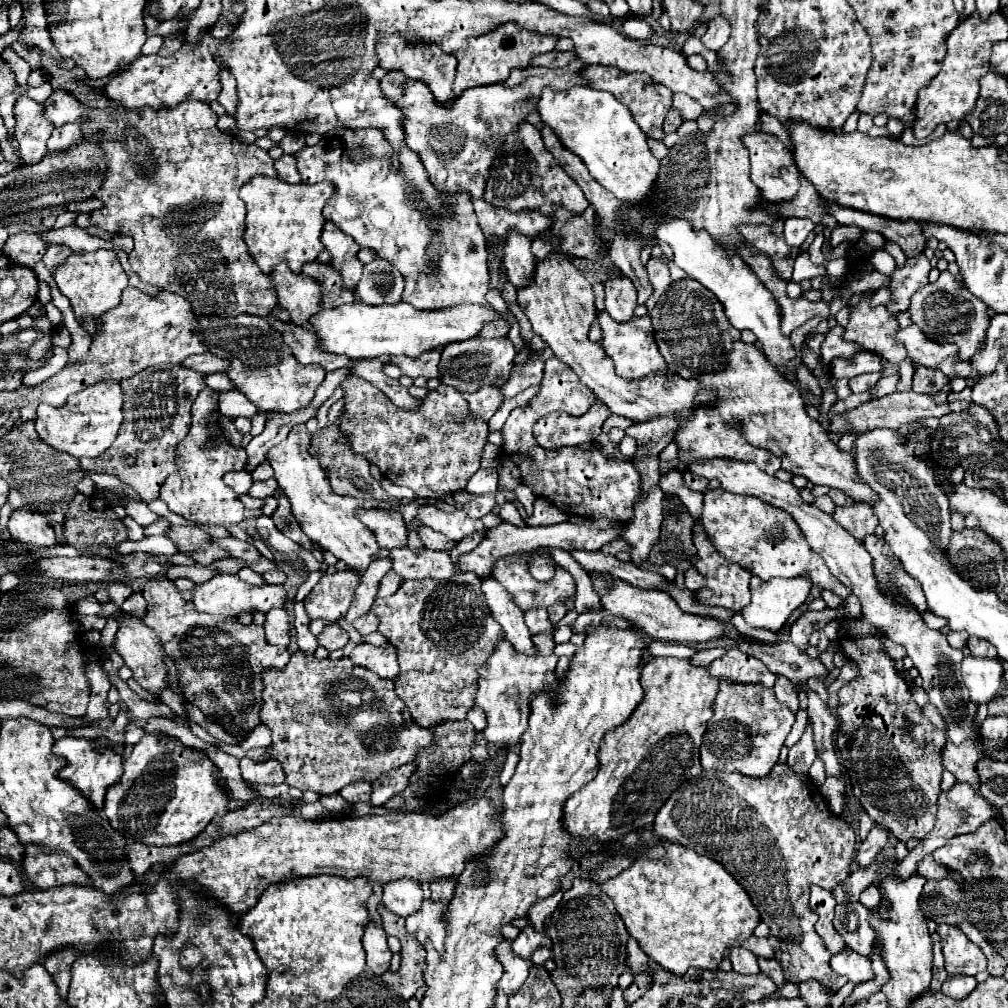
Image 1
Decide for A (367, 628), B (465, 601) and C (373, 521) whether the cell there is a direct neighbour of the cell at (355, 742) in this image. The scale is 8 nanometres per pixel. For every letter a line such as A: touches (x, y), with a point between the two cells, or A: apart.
A: apart
B: touches (407, 708)
C: apart

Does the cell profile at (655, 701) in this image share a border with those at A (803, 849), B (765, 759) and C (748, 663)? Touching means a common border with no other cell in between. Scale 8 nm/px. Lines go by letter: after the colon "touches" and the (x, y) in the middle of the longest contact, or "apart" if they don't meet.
A: touches (671, 794)
B: touches (706, 726)
C: touches (711, 674)

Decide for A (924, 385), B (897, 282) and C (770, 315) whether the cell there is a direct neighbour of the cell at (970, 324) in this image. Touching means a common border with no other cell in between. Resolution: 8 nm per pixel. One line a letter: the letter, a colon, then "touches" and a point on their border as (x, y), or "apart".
A: apart
B: touches (914, 293)
C: apart

